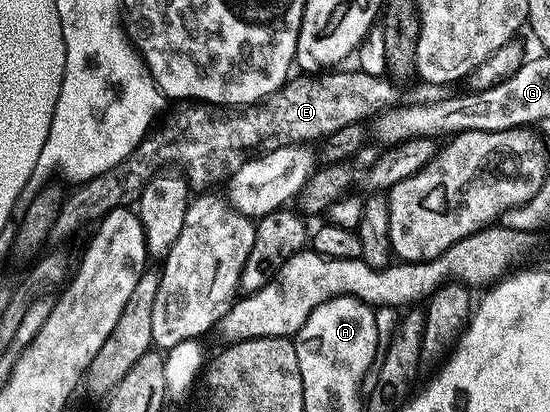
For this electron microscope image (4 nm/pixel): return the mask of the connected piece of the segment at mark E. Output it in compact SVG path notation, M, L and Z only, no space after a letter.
M345 70L290 79L260 104L246 107L245 116L240 116L237 110L230 111L233 112L230 116L224 116L221 113L224 111L209 106L178 107L181 109L174 116L166 115L165 125L146 136L126 160L119 162L119 166L103 170L103 174L76 185L73 192L66 195L49 231L48 243L61 244L80 230L81 223L100 221L111 210L137 202L145 184L158 170L166 167L164 164L189 164L189 188L209 190L212 184L224 185L253 157L288 144L320 141L345 126L368 121L368 116L376 118L402 103L401 92L393 85L396 83L392 79L384 75L372 76L360 70L341 71Z

